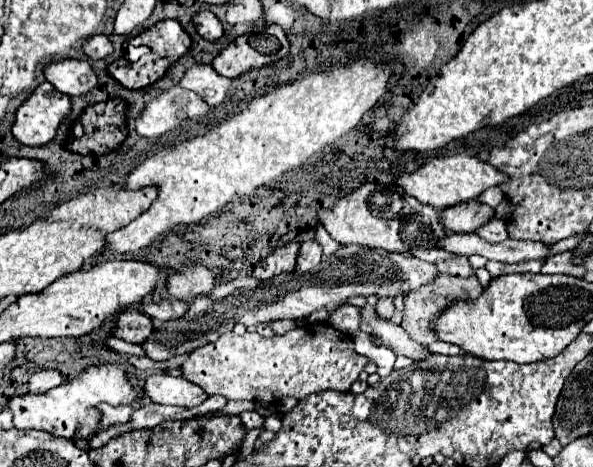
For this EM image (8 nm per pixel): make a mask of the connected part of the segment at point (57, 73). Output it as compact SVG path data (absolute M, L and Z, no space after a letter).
M64 59L52 63L44 69L46 79L60 91L70 97L80 97L98 87L98 75L88 61Z

